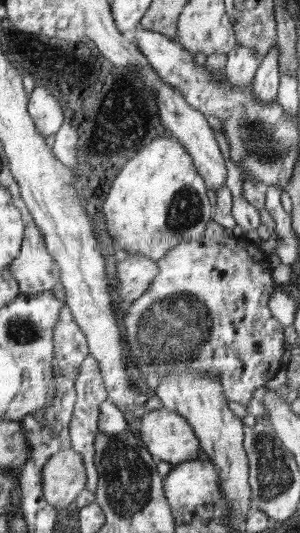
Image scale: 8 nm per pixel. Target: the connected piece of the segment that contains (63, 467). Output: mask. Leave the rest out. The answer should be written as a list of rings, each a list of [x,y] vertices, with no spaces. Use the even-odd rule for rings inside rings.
[[[63,449],[46,461],[42,470],[43,498],[58,512],[66,509],[86,488],[88,474],[81,453]]]

